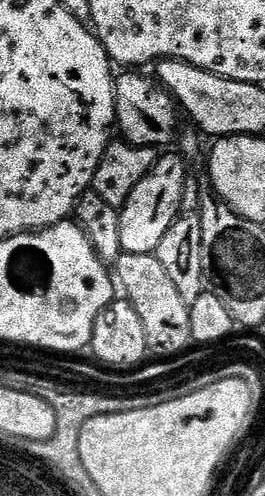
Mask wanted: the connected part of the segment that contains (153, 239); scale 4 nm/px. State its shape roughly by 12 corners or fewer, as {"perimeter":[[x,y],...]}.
{"perimeter":[[157,156],[120,210],[123,252],[155,253],[190,169]]}

